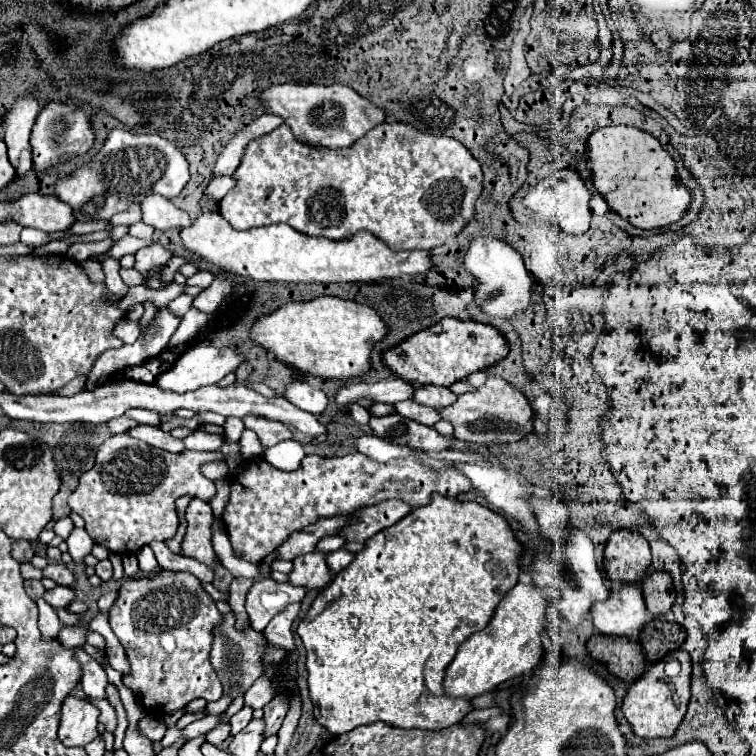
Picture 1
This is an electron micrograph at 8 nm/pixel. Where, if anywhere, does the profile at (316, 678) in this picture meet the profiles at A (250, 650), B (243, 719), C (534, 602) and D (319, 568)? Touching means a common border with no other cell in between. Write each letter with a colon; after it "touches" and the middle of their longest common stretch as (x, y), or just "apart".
A: apart
B: apart
C: touches (464, 640)
D: touches (327, 583)

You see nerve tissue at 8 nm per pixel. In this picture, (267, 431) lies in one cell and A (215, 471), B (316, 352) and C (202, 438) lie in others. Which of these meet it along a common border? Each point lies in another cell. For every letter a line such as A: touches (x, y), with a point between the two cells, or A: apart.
A: apart
B: apart
C: apart

